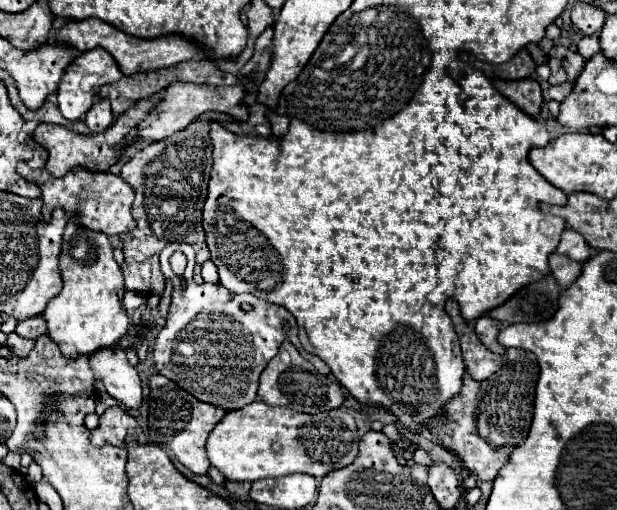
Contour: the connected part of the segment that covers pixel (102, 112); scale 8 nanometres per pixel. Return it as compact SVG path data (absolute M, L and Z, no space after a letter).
M98 100L86 114L86 126L90 130L90 134L100 134L104 132L106 128L112 126L114 122L114 116L110 112L110 102L108 100Z

